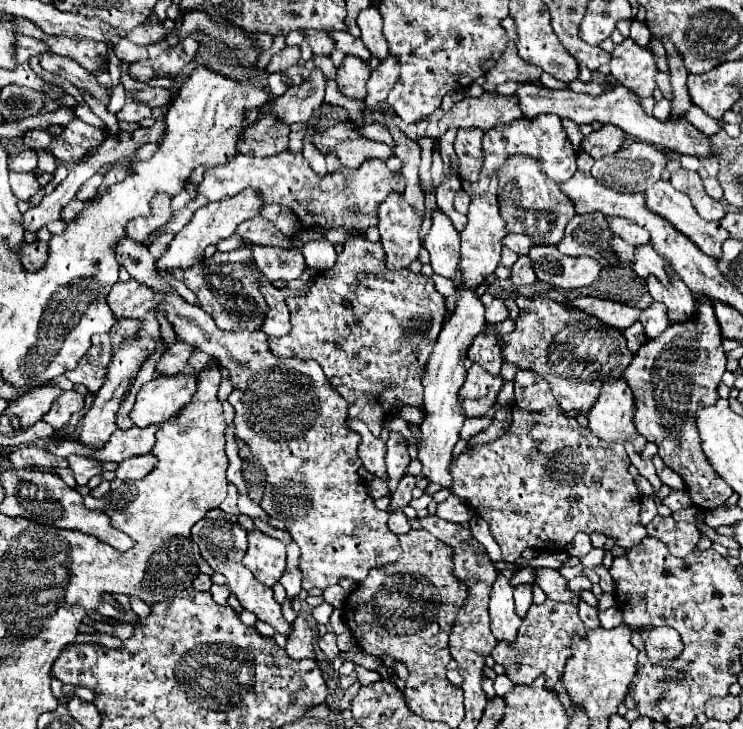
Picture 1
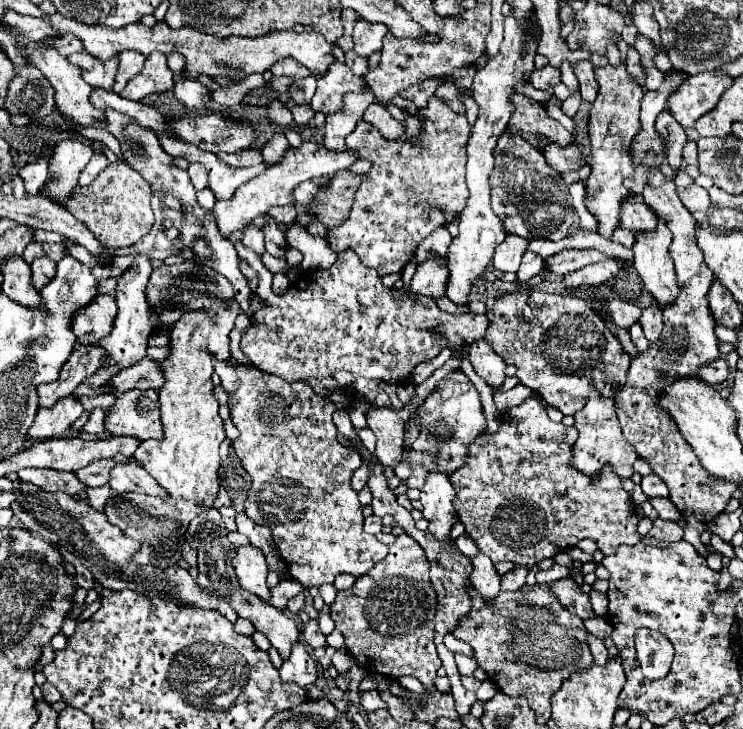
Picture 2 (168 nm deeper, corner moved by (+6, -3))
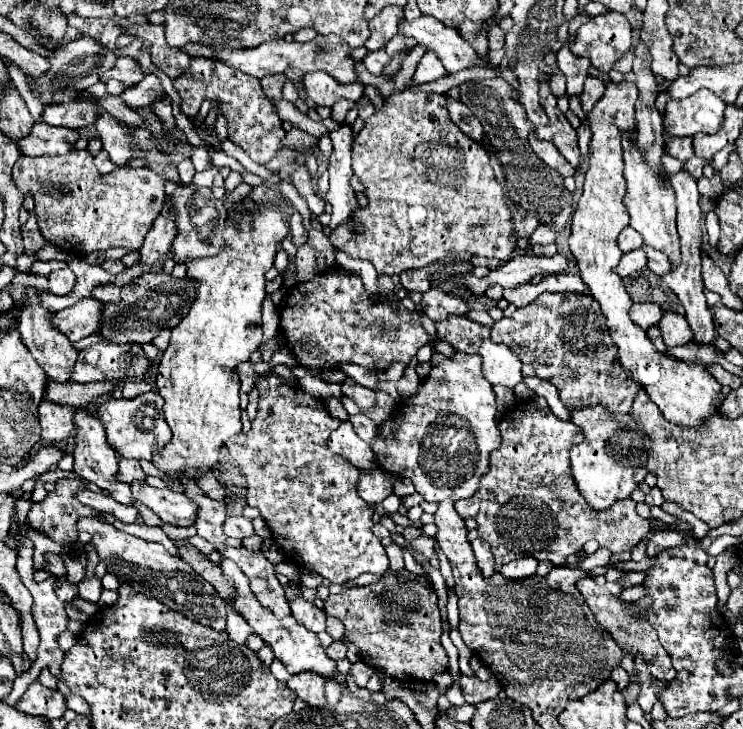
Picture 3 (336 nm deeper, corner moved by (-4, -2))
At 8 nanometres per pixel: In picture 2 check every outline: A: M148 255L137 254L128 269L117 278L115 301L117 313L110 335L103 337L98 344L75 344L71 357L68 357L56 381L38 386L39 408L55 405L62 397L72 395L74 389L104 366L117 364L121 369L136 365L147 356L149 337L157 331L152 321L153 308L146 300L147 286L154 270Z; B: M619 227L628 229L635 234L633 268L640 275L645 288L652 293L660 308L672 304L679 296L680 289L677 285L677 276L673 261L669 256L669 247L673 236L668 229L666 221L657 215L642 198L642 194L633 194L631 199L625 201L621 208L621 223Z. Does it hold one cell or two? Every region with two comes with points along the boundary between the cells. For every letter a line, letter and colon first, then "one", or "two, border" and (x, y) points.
A: two, border (96, 344), (108, 356), (104, 362), (105, 365)
B: two, border (657, 215), (654, 228), (634, 233)

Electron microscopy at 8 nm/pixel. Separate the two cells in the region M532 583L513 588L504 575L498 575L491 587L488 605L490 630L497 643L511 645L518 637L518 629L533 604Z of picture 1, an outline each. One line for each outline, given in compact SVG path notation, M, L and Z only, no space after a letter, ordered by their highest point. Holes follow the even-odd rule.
M498 575L491 587L488 605L490 615L490 630L493 632L497 643L511 645L518 637L518 629L523 618L515 612L513 600L514 588L504 575Z
M532 583L519 584L513 591L513 600L515 601L515 612L524 619L530 605L533 604Z

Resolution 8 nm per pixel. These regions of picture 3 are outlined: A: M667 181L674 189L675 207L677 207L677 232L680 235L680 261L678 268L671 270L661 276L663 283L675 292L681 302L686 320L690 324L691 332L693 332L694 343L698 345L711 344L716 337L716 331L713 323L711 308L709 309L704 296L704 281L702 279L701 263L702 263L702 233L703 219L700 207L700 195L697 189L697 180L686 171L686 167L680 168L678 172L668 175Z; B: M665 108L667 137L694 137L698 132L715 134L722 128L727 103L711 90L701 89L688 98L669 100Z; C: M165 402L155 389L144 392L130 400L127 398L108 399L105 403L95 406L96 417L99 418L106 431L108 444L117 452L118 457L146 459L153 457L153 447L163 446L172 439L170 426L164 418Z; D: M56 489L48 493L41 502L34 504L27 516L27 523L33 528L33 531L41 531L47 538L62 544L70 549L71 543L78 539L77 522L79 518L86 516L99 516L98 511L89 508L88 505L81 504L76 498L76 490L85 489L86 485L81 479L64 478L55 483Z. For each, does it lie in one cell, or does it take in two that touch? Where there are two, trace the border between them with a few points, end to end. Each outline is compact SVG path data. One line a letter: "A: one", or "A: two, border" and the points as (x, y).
A: one
B: one
C: one
D: one

